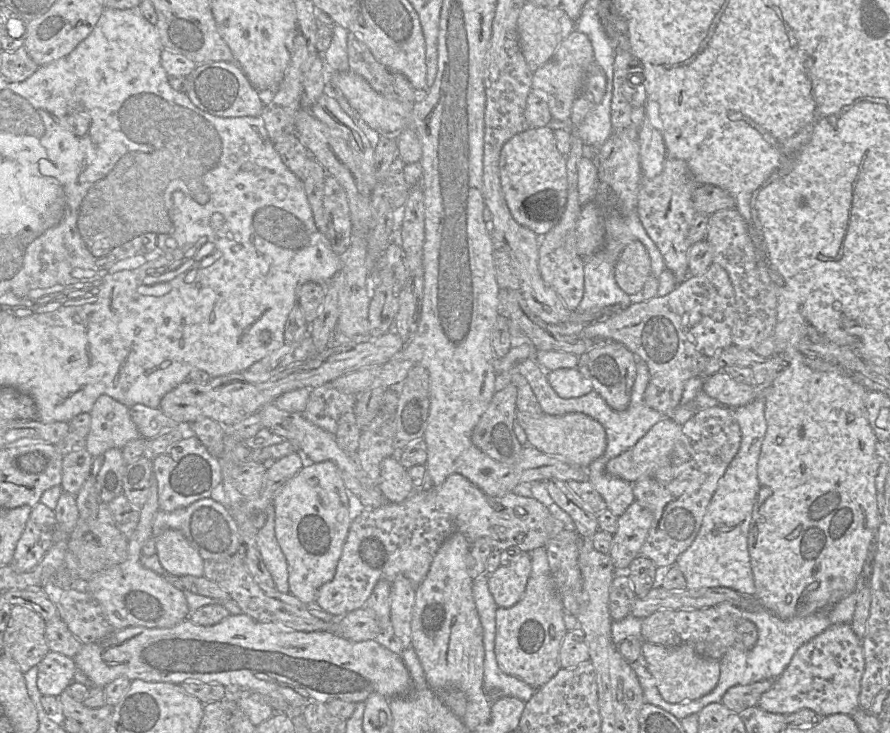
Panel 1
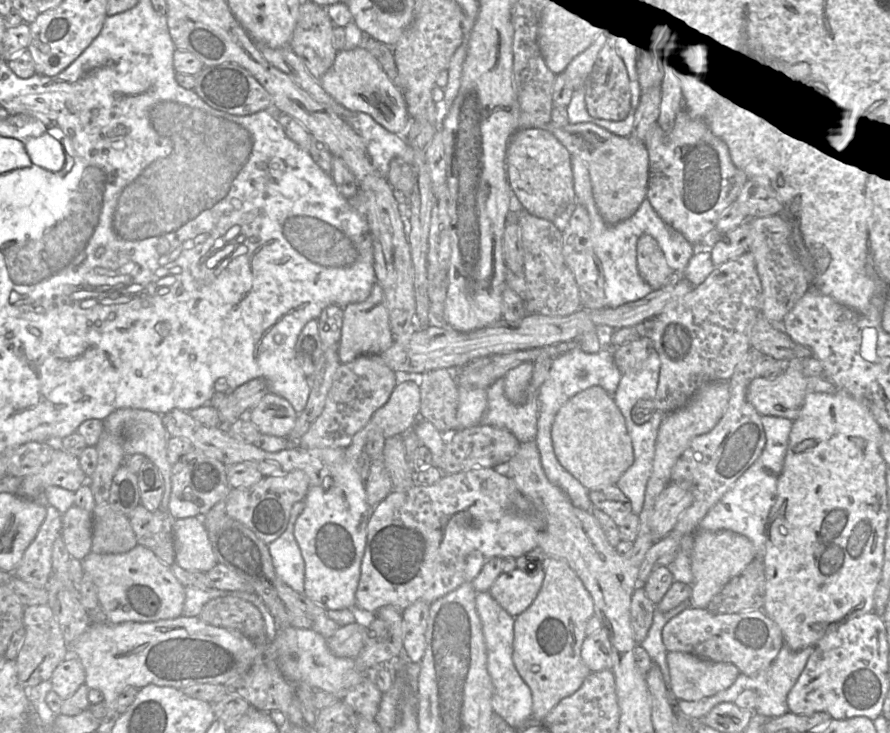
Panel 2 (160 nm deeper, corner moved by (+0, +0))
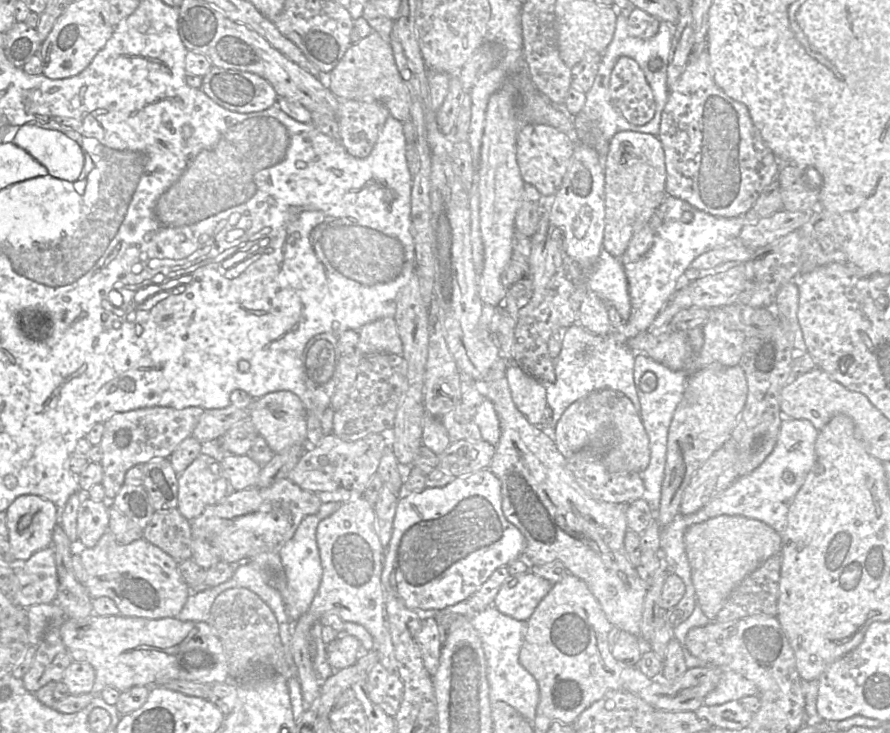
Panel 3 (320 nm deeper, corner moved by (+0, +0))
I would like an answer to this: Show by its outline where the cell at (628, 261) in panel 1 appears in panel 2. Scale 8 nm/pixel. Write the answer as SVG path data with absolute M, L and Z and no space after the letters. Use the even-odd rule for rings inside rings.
M642 235L637 242L637 267L641 277L654 289L660 289L668 277L675 273L666 260L659 243L651 235Z

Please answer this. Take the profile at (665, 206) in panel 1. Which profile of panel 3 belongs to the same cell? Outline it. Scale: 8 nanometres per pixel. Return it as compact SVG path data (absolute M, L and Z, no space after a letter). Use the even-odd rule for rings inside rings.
M706 41L693 47L688 63L671 88L662 112L658 139L665 154L666 195L684 200L716 217L734 218L747 213L782 167L755 127L747 107L729 97L715 83Z

